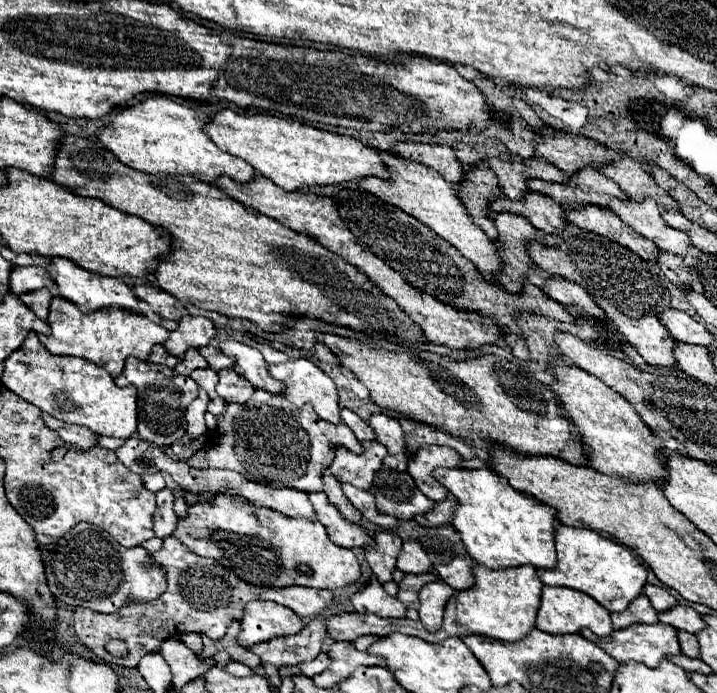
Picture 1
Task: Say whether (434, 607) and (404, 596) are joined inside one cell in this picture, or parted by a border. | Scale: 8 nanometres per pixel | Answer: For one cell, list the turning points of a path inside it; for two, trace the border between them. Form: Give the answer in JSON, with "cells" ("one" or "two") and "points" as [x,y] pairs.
{"cells":"two","points":[[417,609],[419,608],[418,592],[426,584],[438,581],[439,579]]}

